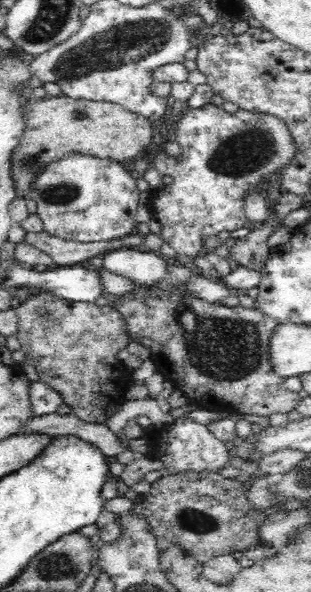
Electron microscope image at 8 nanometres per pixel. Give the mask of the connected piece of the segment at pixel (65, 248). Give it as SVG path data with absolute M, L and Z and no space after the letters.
M45 231L27 233L25 242L35 245L39 250L49 253L53 262L61 267L76 264L84 264L90 258L104 254L107 251L127 247L144 248L145 235L135 231L123 238L115 240L103 240L103 242L77 242L75 240L63 240Z

